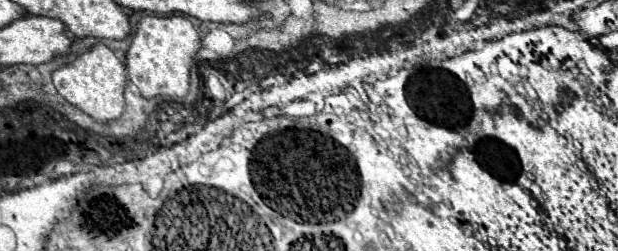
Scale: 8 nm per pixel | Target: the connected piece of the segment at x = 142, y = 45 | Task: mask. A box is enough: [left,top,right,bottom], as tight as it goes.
[127,17,201,99]

